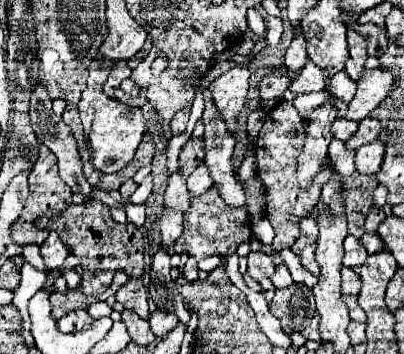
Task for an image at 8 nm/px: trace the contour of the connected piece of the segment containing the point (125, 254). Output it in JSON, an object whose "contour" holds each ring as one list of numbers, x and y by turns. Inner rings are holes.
{"contour":[[87,201,81,205,69,205,59,215,43,215,37,221,37,227,41,229,61,229,61,241,67,247,71,255,79,259,79,265,83,267,81,275,81,291,85,295,101,295,109,285,117,271,125,271,129,277,141,277,143,275,143,235,141,231,131,223,117,223,113,221,109,207,101,205,99,201]]}

